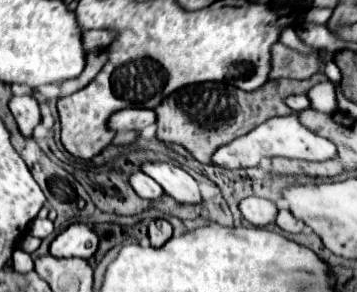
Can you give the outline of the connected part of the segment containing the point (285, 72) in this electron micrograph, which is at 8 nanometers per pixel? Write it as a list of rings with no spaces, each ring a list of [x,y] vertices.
[[[274,43],[272,47],[272,71],[270,79],[310,79],[314,73],[322,71],[328,61],[334,59],[332,51],[320,57],[320,51],[310,51],[308,55],[286,47],[284,43]]]

